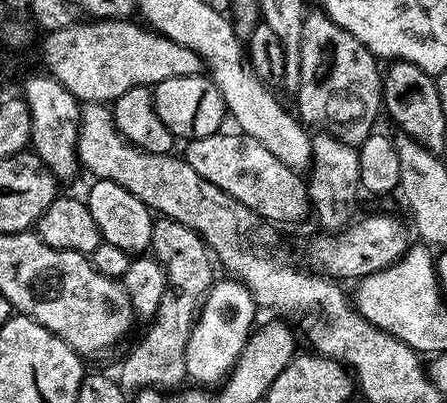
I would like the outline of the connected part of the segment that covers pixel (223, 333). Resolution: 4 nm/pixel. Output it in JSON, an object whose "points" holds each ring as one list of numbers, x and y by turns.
{"points":[[236,279,218,280,201,308,201,314,193,324,191,337,187,339,185,352,185,376,190,382,201,387,217,387,233,371,245,342,254,328,253,316,259,313,249,288]]}

